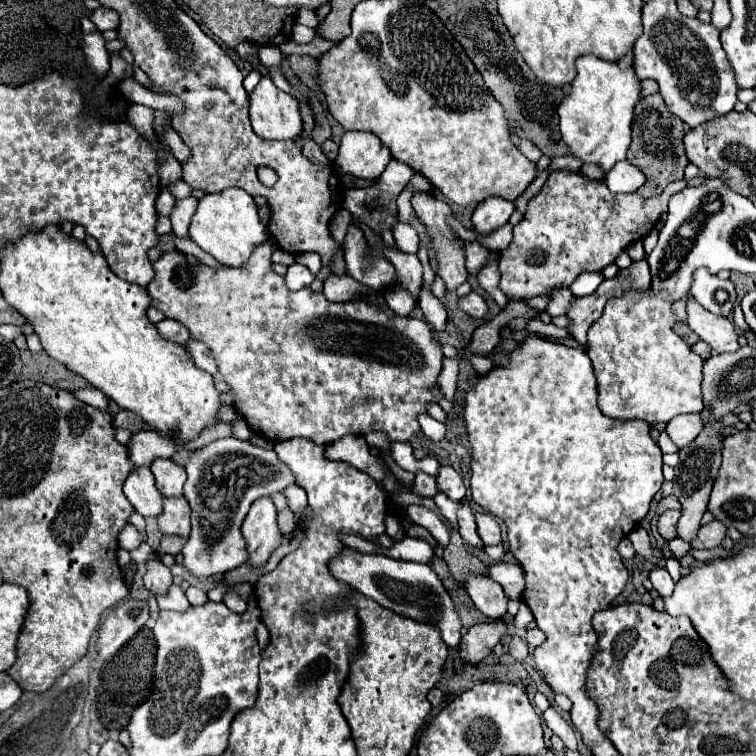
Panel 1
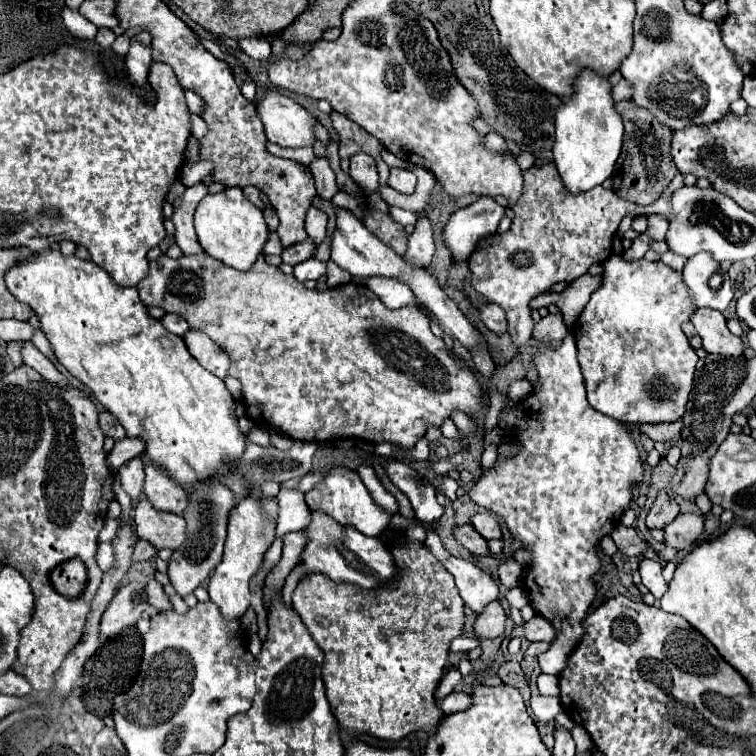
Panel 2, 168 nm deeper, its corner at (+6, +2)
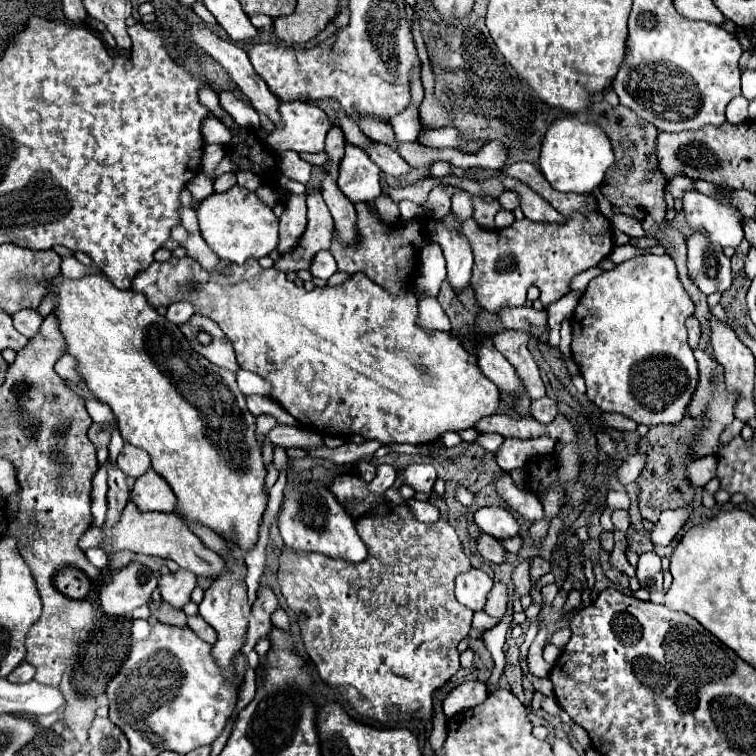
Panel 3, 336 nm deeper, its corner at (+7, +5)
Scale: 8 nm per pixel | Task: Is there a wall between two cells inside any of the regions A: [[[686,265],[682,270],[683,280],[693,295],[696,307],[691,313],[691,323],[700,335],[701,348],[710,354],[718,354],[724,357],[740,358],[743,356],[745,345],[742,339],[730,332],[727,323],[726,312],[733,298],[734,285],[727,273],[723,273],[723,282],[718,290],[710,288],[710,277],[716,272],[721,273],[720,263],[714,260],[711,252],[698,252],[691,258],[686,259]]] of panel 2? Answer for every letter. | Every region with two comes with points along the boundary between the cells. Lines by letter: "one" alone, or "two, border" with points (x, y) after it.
A: two, border (696, 307), (707, 306), (722, 311), (725, 314)

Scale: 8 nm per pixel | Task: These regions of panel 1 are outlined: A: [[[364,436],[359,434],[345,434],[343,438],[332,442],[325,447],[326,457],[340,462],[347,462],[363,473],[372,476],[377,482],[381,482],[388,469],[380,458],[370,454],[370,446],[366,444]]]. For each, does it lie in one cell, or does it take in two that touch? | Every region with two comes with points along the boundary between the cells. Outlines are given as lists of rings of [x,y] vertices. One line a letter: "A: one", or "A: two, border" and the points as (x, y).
A: one

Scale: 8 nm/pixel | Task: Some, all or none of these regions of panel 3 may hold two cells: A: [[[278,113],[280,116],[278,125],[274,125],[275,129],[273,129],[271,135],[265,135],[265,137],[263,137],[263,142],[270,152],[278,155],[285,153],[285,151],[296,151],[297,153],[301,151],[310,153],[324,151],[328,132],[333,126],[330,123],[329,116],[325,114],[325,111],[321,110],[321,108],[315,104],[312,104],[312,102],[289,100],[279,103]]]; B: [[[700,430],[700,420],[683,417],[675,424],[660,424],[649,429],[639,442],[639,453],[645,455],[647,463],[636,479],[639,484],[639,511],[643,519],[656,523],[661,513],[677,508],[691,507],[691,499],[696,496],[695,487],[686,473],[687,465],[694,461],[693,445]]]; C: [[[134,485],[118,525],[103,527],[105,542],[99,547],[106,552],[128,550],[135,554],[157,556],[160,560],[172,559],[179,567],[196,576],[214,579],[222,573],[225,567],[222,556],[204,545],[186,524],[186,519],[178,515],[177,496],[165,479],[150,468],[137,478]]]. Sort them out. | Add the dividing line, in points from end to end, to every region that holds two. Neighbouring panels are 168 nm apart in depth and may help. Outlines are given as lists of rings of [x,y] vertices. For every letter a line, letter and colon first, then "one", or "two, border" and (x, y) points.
A: one
B: one
C: two, border (130, 500), (142, 510), (174, 512), (177, 514)

